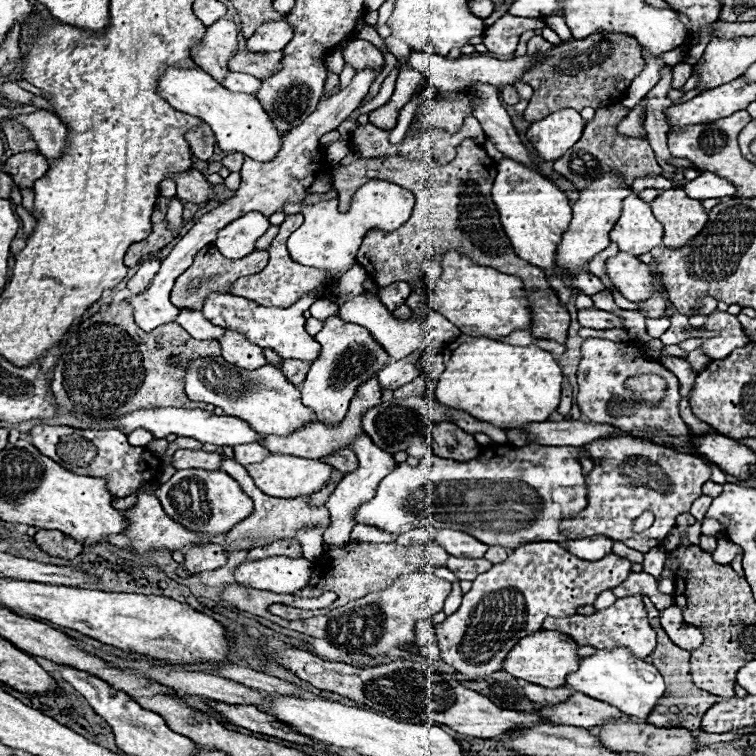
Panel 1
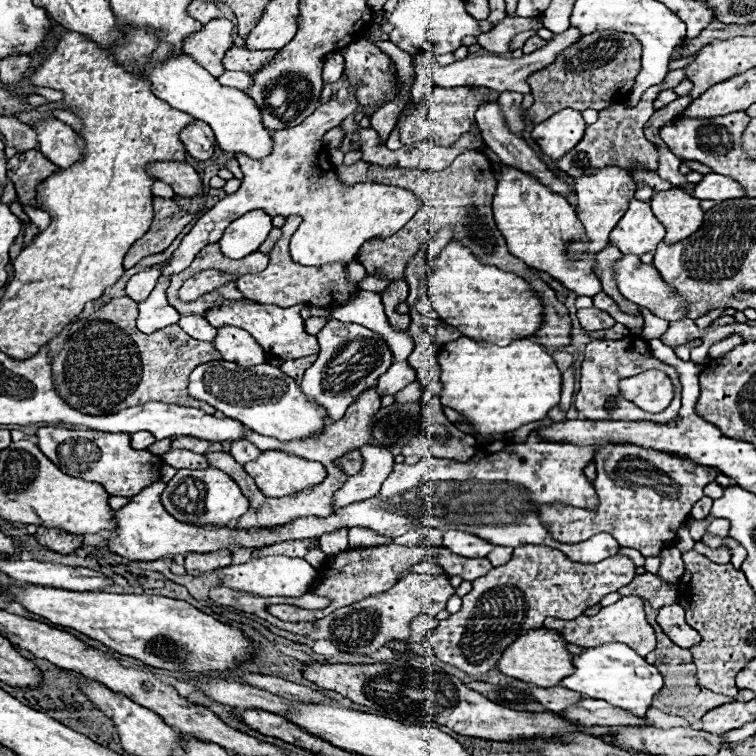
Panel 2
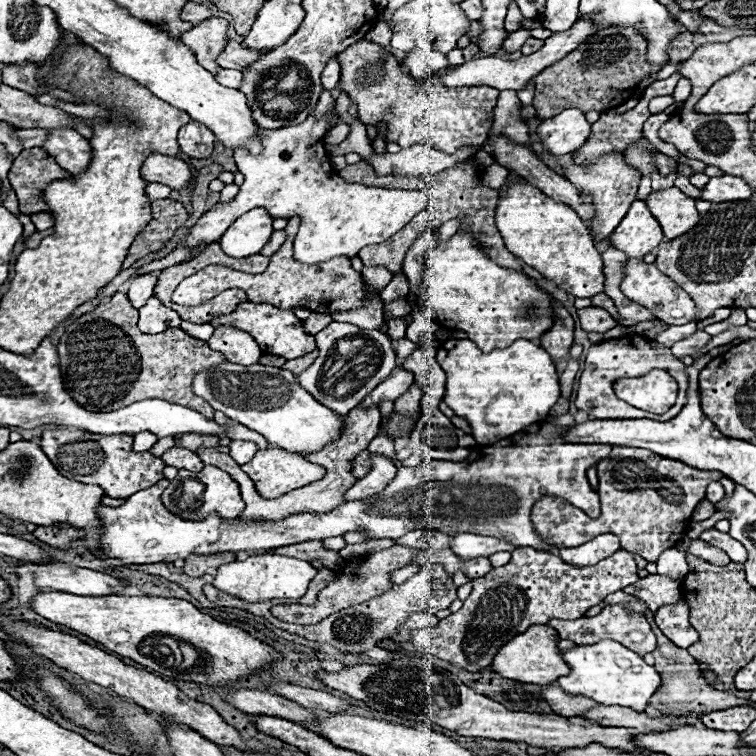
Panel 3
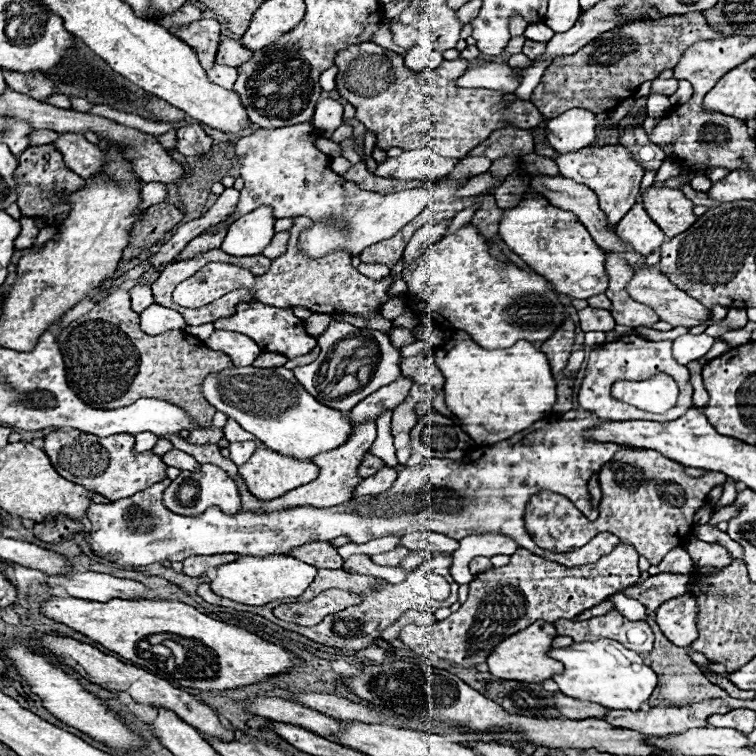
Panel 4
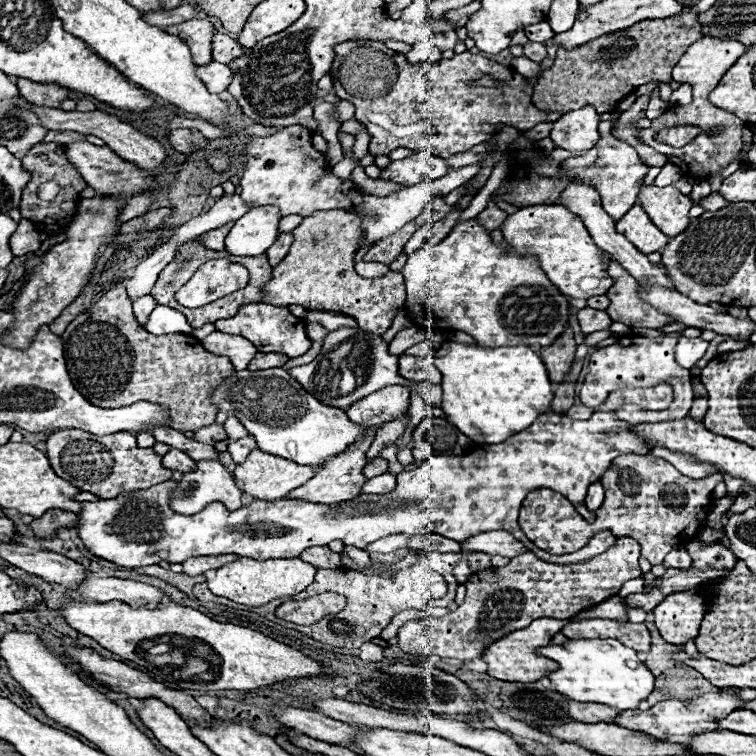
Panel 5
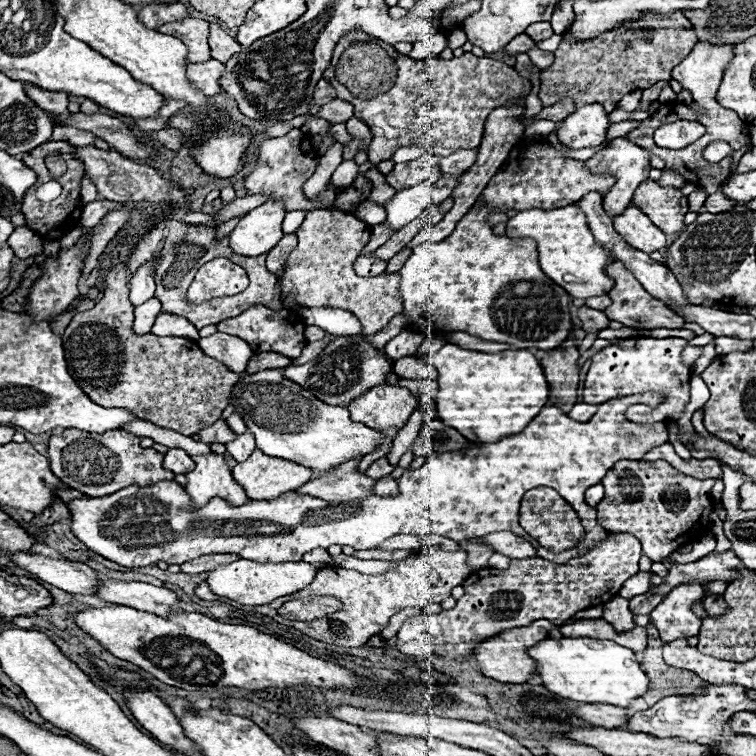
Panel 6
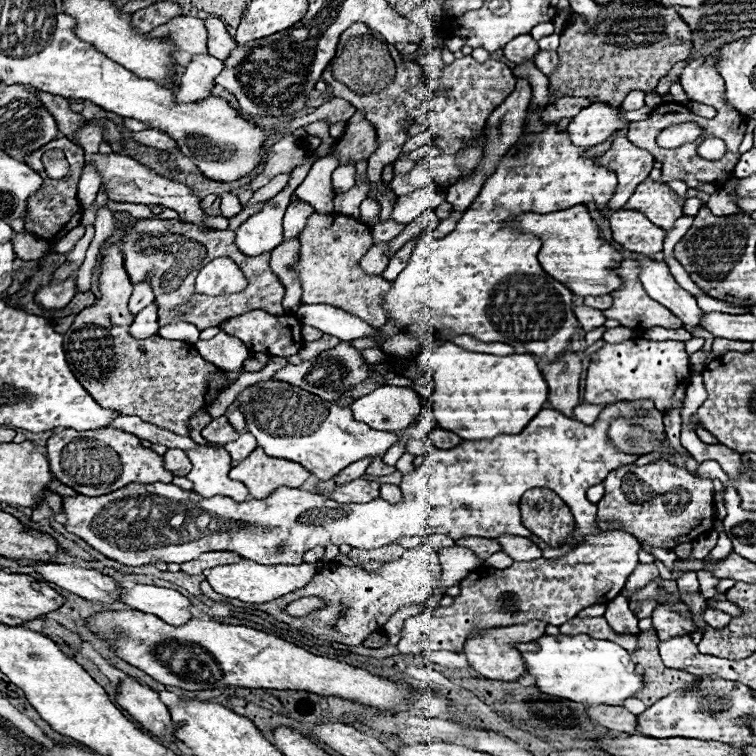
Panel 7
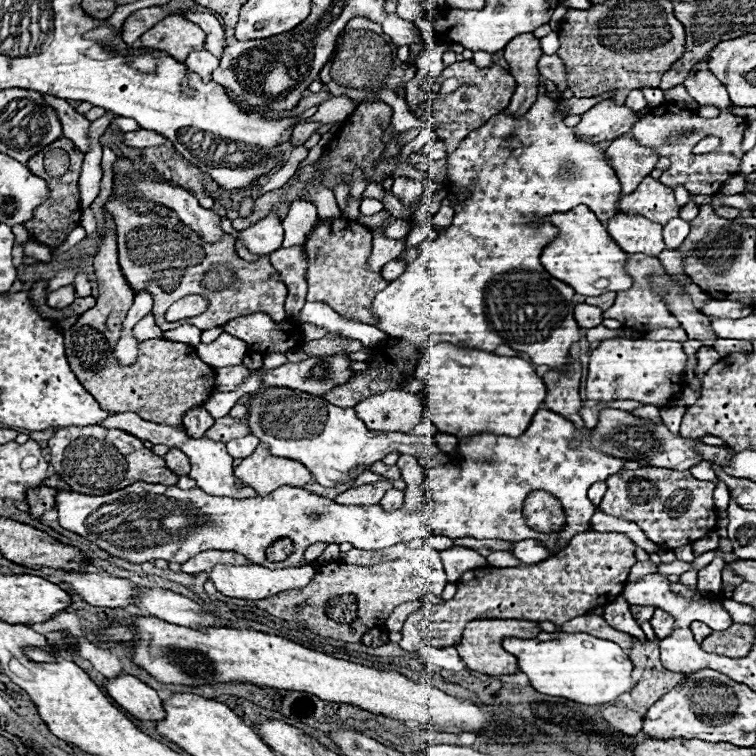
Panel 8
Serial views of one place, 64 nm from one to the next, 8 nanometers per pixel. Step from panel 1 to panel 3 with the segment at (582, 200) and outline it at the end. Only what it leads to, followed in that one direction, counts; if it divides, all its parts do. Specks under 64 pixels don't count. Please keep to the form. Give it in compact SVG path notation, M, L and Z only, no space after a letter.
M612 152L606 156L600 156L594 164L574 164L572 154L566 156L556 156L558 164L564 170L564 176L576 184L582 192L590 192L592 200L594 200L594 208L596 208L596 216L592 218L592 232L594 232L594 240L602 242L604 238L610 236L610 232L614 232L614 228L620 224L622 216L626 216L630 204L636 200L636 192L638 192L638 184L640 184L640 172L626 164L622 152Z

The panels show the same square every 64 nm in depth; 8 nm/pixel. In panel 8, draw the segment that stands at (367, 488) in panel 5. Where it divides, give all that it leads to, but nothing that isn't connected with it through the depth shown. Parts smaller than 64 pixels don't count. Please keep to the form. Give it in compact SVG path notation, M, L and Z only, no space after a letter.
M392 488L392 490L388 490L384 494L384 498L380 500L380 504L382 504L382 508L386 508L386 512L394 512L394 508L402 506L402 500L404 500L404 492Z

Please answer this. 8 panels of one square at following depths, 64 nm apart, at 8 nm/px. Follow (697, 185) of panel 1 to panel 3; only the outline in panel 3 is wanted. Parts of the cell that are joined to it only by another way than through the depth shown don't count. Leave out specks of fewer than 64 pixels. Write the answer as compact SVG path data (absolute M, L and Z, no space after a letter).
M732 174L710 178L706 188L702 188L702 200L708 200L714 204L732 202L732 200L750 200L752 196L754 196L754 190L746 184L746 180Z

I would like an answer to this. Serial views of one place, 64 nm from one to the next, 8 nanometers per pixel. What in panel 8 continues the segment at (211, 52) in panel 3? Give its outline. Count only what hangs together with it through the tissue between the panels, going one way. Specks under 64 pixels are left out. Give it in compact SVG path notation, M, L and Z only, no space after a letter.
M166 16L148 32L142 34L140 42L144 48L166 50L176 60L184 62L188 52L204 44L204 32L190 20L182 16Z

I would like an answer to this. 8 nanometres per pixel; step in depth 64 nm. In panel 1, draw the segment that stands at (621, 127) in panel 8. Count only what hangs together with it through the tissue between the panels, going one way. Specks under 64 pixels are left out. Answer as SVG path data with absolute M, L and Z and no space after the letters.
M564 108L542 118L540 122L534 122L526 136L542 160L558 160L558 156L578 142L584 124L586 122L576 110Z

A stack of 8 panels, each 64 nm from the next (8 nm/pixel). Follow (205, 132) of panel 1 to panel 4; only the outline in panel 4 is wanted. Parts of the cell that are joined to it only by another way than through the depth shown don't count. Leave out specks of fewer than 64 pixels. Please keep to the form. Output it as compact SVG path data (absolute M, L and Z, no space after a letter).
M192 124L176 130L176 150L184 156L200 156L212 148L212 138L204 134L202 126Z

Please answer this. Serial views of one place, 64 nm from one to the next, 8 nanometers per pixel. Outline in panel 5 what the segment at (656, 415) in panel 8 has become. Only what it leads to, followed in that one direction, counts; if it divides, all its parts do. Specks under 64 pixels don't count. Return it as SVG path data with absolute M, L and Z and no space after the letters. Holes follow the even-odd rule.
M658 384L652 388L626 388L626 390L616 390L608 396L604 406L600 406L590 420L572 420L564 412L556 412L554 408L546 410L542 416L538 416L526 430L510 436L508 440L500 444L482 444L476 446L474 452L466 456L430 456L418 470L402 472L398 474L398 486L390 494L362 494L356 496L354 500L340 502L340 504L314 504L308 500L290 500L290 498L280 498L272 502L264 500L254 500L248 506L242 506L238 510L228 510L222 508L222 502L208 504L202 512L184 516L178 514L170 508L170 496L174 488L178 486L176 480L166 480L156 486L150 486L146 490L138 492L124 492L118 494L116 498L110 500L96 500L96 502L82 502L82 512L78 512L78 536L82 538L84 546L114 564L120 564L124 568L140 568L140 566L150 566L158 564L162 560L170 564L182 564L188 558L194 556L216 556L216 554L238 554L242 558L252 558L252 560L268 560L268 558L298 558L298 552L304 552L306 548L312 546L328 546L334 540L340 540L344 546L356 546L356 548L366 548L368 544L392 536L392 534L426 534L426 532L438 532L440 536L452 538L456 542L464 542L470 536L476 536L480 532L492 532L492 530L506 530L520 542L524 542L538 558L554 564L572 564L572 562L582 562L588 560L596 554L602 554L608 546L614 542L610 532L596 532L588 544L572 554L562 554L554 556L546 550L540 550L534 542L526 538L526 534L518 526L518 510L522 506L522 500L526 498L528 492L536 488L550 488L554 492L560 492L566 496L574 508L584 516L586 522L596 520L596 512L588 510L584 504L586 490L590 484L598 482L606 468L610 468L612 460L618 458L620 454L648 454L651 445L646 444L643 438L632 434L631 424L626 421L620 421L614 418L614 410L620 410L624 404L634 404L634 402L668 402L668 396L672 396L672 386L670 384ZM260 524L270 524L276 528L274 534L260 530Z

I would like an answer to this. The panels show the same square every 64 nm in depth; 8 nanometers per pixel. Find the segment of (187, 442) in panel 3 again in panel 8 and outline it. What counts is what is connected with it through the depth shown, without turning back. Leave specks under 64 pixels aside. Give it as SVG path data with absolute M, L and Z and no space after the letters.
M224 416L214 422L214 426L206 432L206 436L210 436L212 440L226 442L226 440L234 440L238 436L246 436L246 432L250 432L248 416L244 416L242 420L236 420L232 416Z

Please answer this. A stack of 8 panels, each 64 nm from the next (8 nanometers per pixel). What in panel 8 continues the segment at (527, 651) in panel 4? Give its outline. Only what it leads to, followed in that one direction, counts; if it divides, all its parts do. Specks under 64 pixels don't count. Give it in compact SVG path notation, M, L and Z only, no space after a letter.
M472 620L466 624L462 640L454 646L460 654L460 658L466 662L468 670L476 670L488 676L500 676L500 674L516 674L518 672L518 662L512 654L508 654L502 648L502 638L512 636L512 638L534 638L540 632L536 622L526 622L526 620Z

